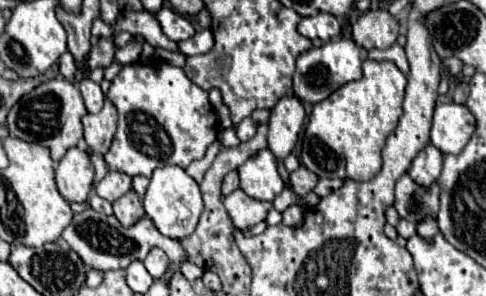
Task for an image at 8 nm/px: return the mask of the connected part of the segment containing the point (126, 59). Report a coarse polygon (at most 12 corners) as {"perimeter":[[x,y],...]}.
{"perimeter":[[127,43],[119,49],[115,63],[135,63],[141,53],[141,43]]}

